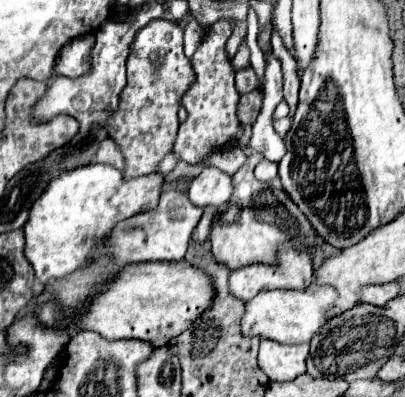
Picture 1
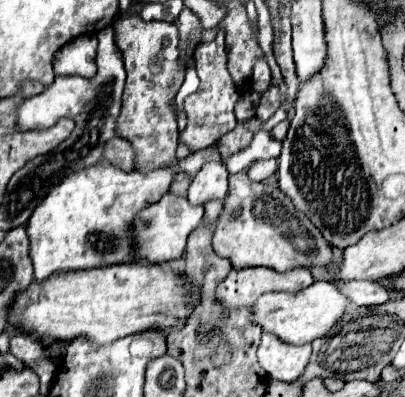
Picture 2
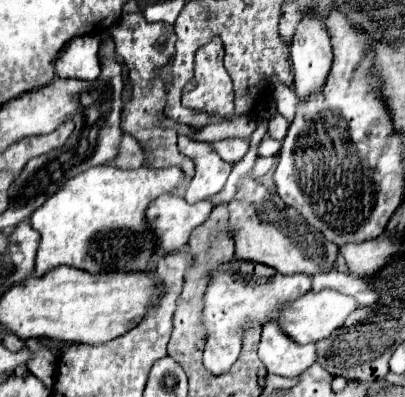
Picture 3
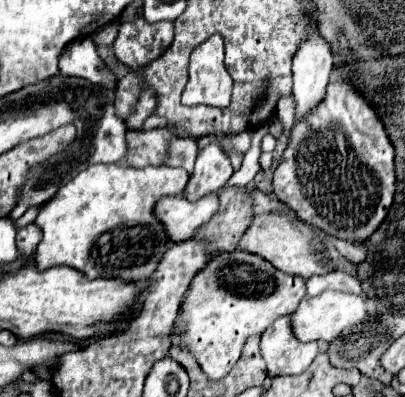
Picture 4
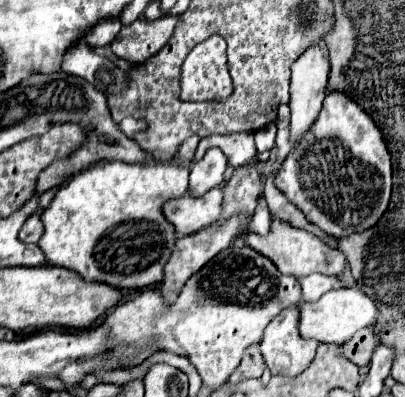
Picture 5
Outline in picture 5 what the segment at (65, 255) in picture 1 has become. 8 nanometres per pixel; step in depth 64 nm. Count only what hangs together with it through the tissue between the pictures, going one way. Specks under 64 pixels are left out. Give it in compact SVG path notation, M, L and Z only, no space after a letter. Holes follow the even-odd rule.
M104 162L90 166L56 192L56 198L42 210L44 236L38 246L48 266L64 266L78 272L84 280L106 282L124 292L142 290L162 280L164 264L176 248L174 226L164 218L162 204L188 192L188 168L176 164L126 164Z

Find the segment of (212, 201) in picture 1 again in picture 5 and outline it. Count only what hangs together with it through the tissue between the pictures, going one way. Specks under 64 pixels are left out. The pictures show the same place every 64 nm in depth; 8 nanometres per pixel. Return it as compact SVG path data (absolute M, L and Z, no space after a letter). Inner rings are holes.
M220 148L206 150L204 158L198 160L190 170L190 194L196 198L216 186L224 186L226 168L228 158Z

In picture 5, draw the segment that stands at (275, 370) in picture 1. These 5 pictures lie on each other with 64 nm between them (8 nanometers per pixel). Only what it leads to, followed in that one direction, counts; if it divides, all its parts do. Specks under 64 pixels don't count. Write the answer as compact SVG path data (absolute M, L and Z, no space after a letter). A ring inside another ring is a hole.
M288 308L264 330L260 350L272 374L298 376L314 360L318 340L304 340L298 332L298 308Z

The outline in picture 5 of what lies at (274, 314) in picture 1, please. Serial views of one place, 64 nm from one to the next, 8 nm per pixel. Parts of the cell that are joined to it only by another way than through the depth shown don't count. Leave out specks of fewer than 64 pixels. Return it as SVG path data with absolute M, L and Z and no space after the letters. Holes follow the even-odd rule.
M342 288L342 290L326 292L316 302L302 302L298 330L300 336L304 338L314 338L326 344L344 344L354 336L354 332L366 326L374 326L376 318L378 318L376 304L364 292L360 292L360 288Z

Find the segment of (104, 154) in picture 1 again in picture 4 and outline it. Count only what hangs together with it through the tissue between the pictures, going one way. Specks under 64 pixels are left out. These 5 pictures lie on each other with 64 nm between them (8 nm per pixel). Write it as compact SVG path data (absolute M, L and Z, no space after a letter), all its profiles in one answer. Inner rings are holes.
M156 128L150 132L128 132L128 152L126 160L122 162L124 166L132 168L144 168L144 166L154 166L154 164L164 164L166 158L166 148L168 148L168 138L174 136L168 128Z

